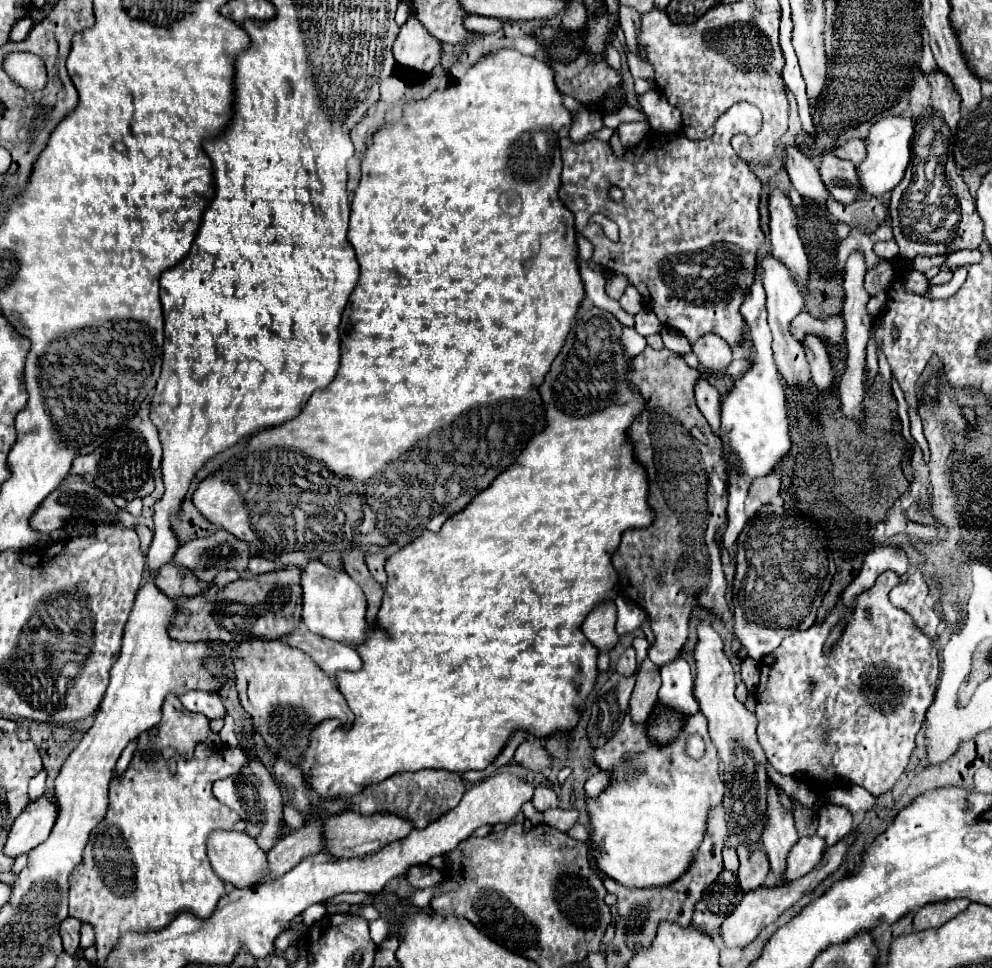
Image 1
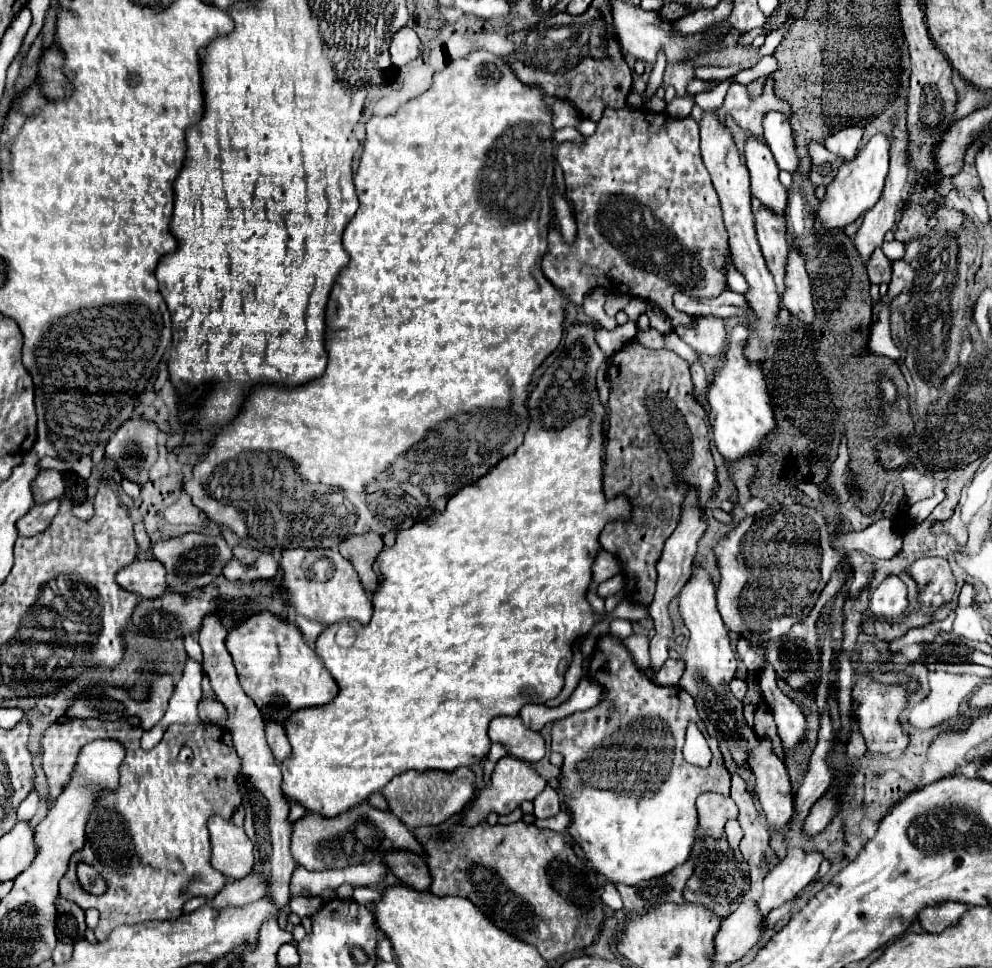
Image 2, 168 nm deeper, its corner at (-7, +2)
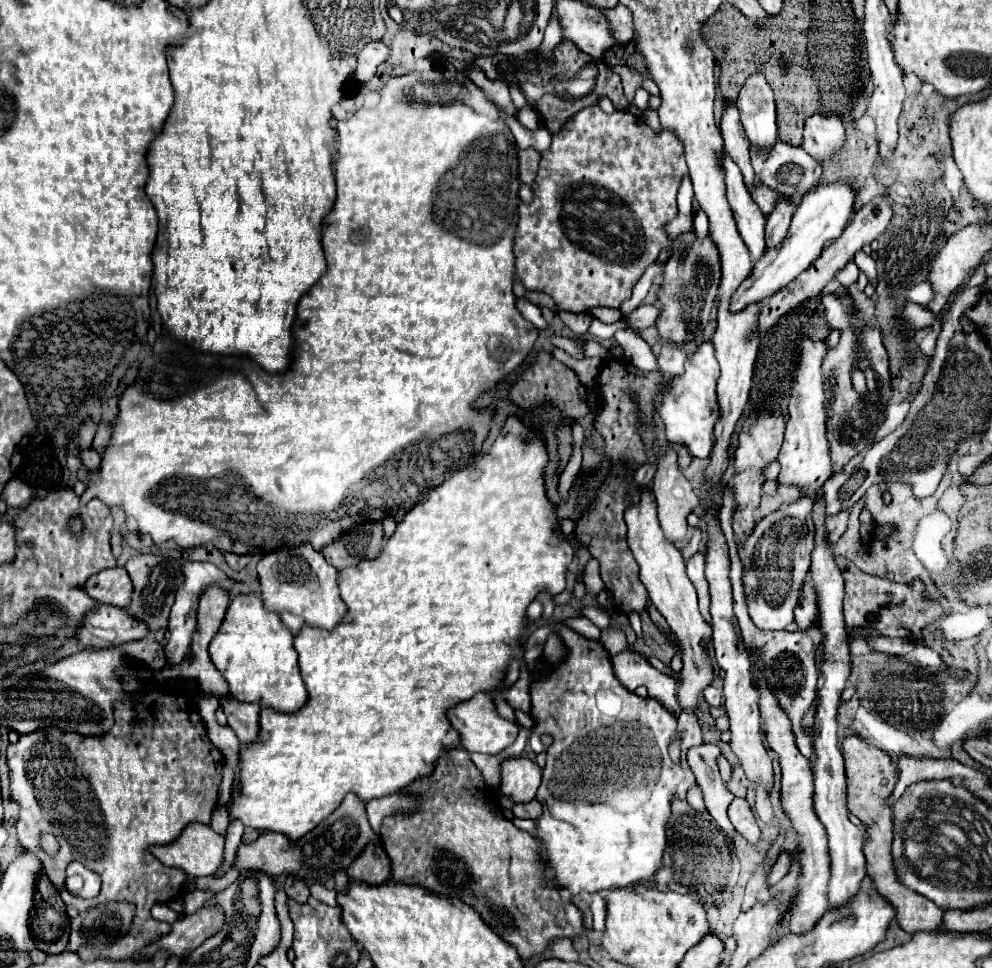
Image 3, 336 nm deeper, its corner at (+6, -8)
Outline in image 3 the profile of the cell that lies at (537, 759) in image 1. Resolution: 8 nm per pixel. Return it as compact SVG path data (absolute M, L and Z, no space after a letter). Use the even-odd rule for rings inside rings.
M478 692L478 696L472 696L470 700L456 704L454 708L448 710L446 716L448 716L450 724L458 730L462 748L468 750L468 752L498 754L500 750L504 750L506 746L510 746L510 744L516 740L518 730L520 730L516 722L512 722L512 720L508 720L508 718L502 718L502 716L496 712L494 696L490 696L488 692Z

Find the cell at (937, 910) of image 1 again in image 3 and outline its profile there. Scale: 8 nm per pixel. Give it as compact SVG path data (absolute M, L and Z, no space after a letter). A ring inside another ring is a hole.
M852 734L852 736L844 738L840 750L846 760L848 810L866 824L866 842L864 842L864 856L866 856L866 864L868 864L866 874L874 880L876 892L894 906L896 920L904 932L916 934L916 932L938 930L942 924L944 910L934 906L928 898L920 896L918 892L908 890L898 880L898 876L894 872L894 864L892 864L892 838L894 838L894 834L892 834L892 808L888 806L888 798L894 792L900 768L892 762L888 752L866 742L860 734Z

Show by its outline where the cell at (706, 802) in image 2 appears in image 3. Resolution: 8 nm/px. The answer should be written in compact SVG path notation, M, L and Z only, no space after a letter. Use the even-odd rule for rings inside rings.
M694 786L694 788L690 788L690 792L686 794L686 800L688 800L688 804L696 810L696 812L706 812L706 806L704 806L704 800L702 800L702 790L698 788L698 786Z

